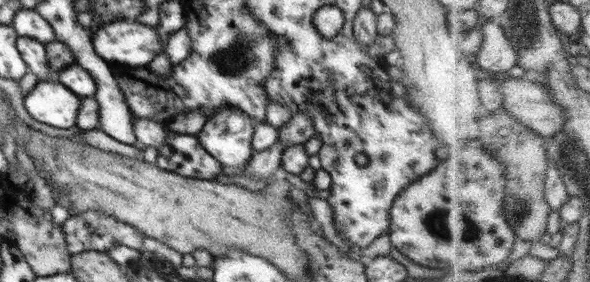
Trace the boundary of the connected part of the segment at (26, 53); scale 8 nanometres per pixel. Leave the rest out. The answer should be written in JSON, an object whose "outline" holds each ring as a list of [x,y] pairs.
{"outline":[[[17,36],[16,46],[24,62],[28,64],[28,69],[36,74],[38,81],[56,79],[57,73],[48,65],[44,43],[31,37]]]}

